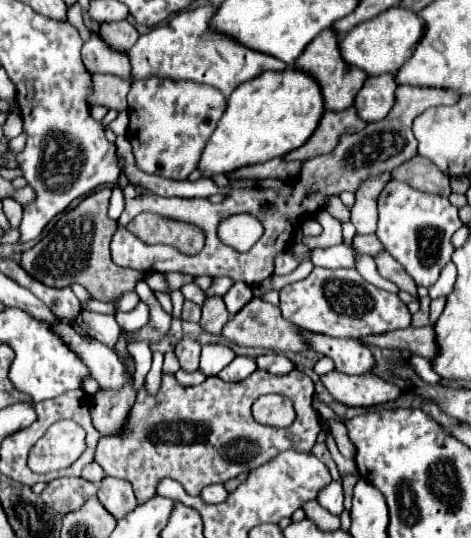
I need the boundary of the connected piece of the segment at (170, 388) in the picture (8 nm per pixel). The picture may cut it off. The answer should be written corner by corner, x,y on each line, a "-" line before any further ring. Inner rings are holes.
256,370
250,378
244,382
232,384
224,382
218,376
210,376
204,384
200,386
180,386
174,374
162,374
162,386
158,394
150,394
144,386
138,390
136,402
130,410
128,422
124,426
122,434
112,434
112,436
102,436
94,460
102,466
106,476
122,478
128,480
134,488
138,504
148,502
150,498
156,496
156,486
160,478
172,478
184,486
184,490
192,496
198,496
204,486
210,484
224,484
226,480
238,476
240,472
250,472
258,468
260,464
272,460
276,454
284,450
294,450
294,452
310,452
312,446
316,444
316,436
320,434
320,424
316,418
316,412
312,408
312,398
314,398
314,384
312,380
302,374
300,370
292,370
288,374
270,374
264,370
-
262,394
282,394
288,396
294,402
296,408
296,422
288,428
270,428
262,426
252,418
252,404
256,398

